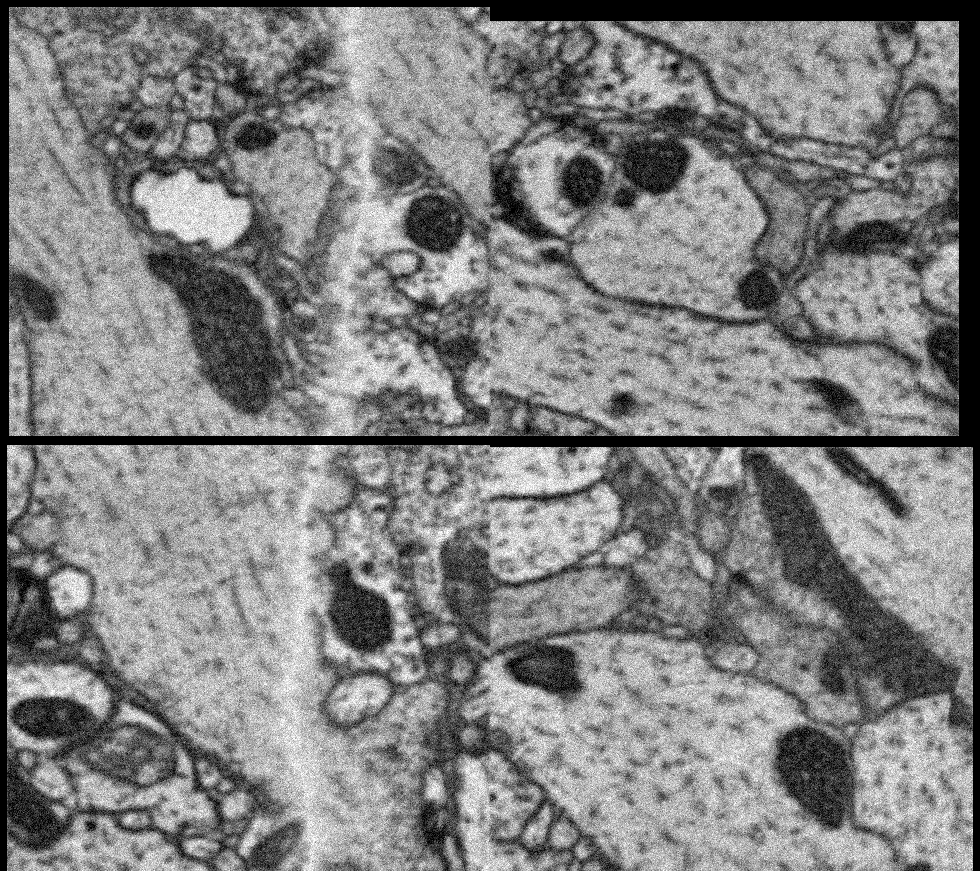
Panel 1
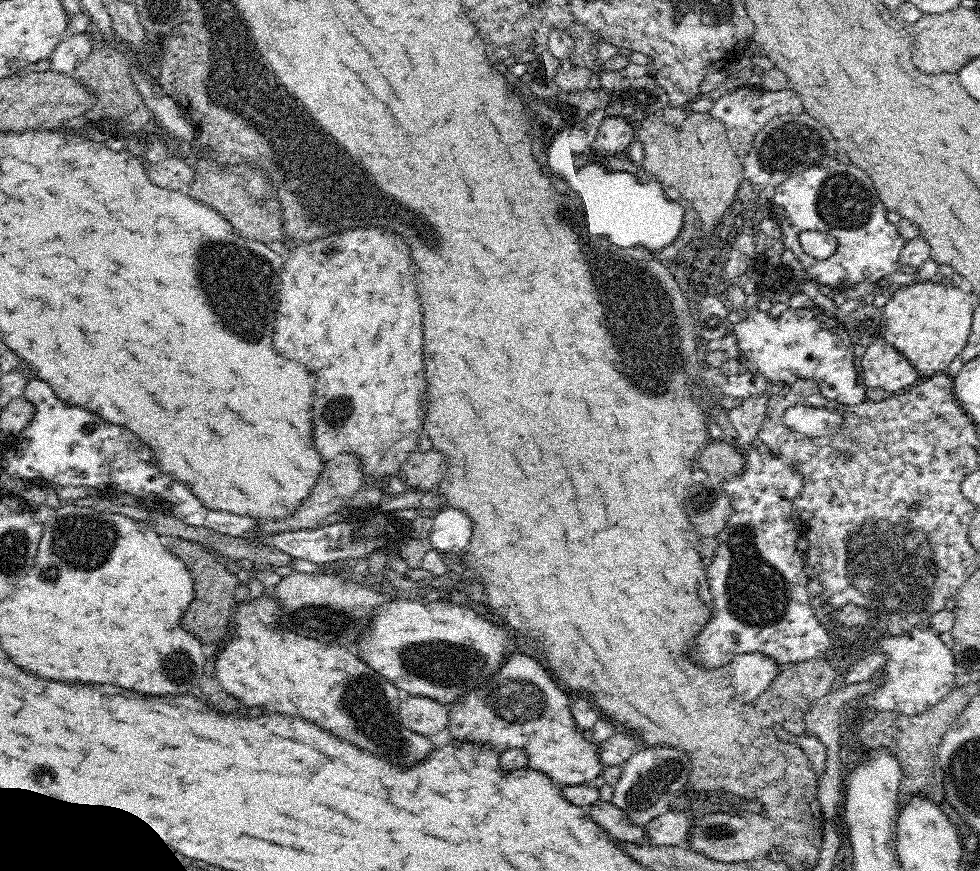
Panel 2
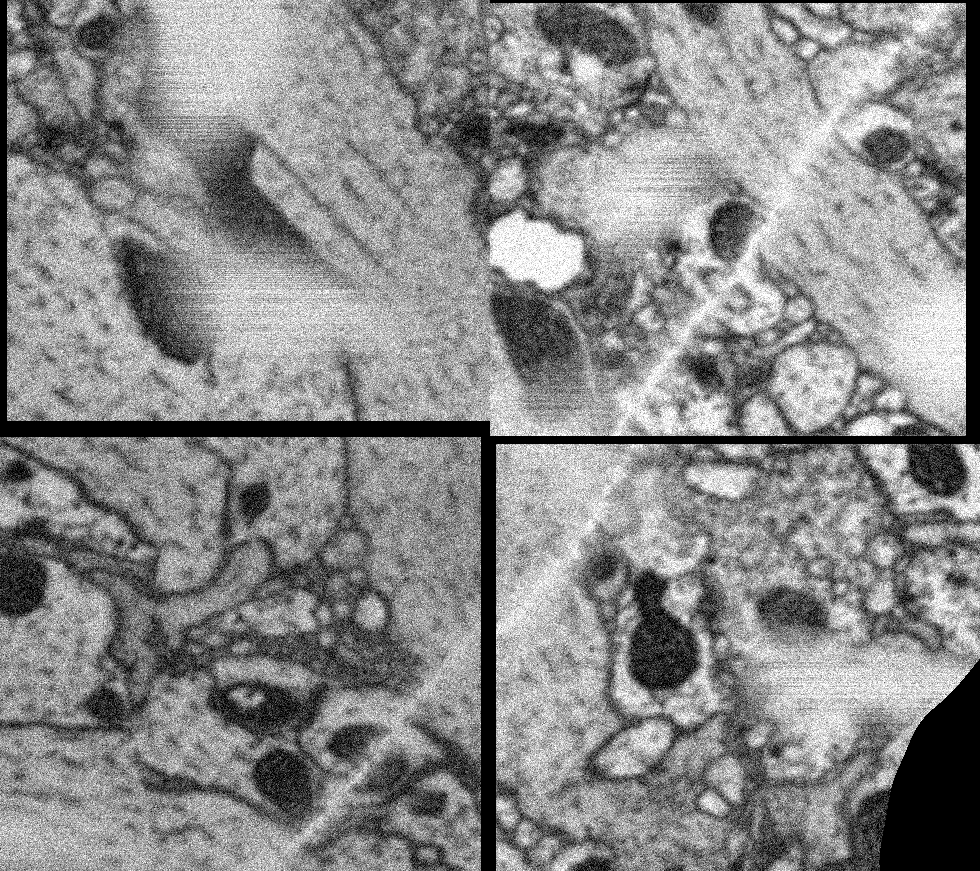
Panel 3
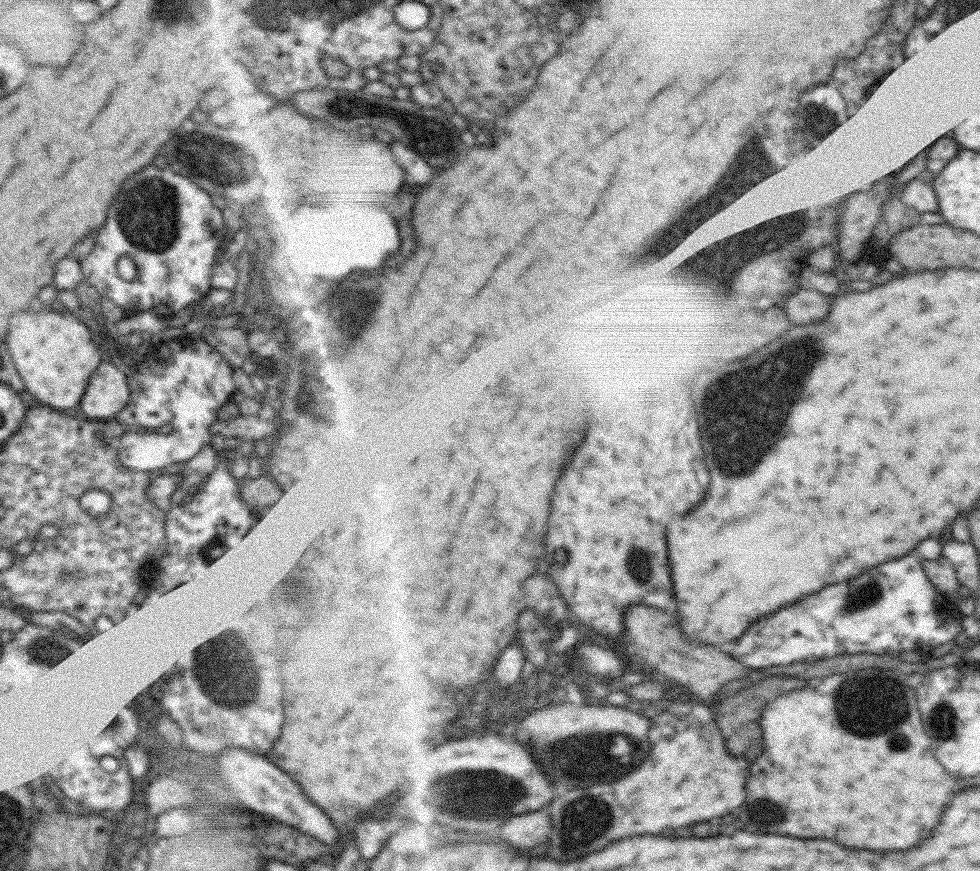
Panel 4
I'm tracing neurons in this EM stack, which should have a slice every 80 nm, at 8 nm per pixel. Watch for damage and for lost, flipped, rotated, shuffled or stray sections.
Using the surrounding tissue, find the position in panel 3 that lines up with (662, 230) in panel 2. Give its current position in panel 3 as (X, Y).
(560, 266)

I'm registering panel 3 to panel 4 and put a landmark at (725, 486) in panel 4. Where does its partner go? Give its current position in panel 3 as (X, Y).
(189, 369)

